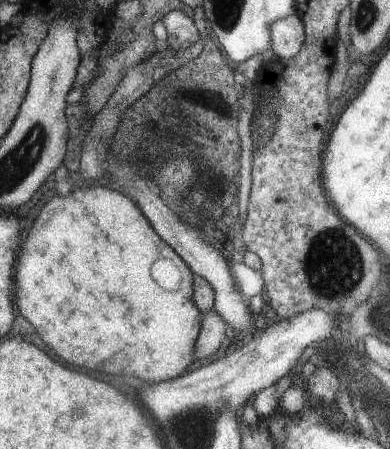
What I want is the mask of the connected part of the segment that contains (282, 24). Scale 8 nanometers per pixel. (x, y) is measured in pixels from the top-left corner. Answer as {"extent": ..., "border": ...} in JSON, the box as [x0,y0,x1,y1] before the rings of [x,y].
{"extent":[270,13,305,59],"border":[[[296,13],[275,20],[270,30],[271,47],[278,58],[289,59],[298,54],[305,39],[305,26]]]}

